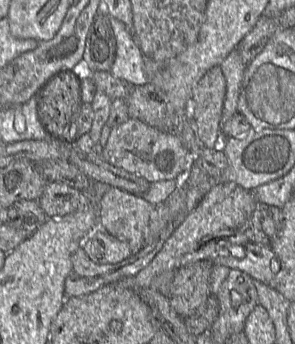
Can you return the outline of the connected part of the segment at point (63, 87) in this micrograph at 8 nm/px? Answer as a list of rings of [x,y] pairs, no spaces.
[[[60,71],[37,92],[37,113],[50,136],[78,138],[77,122],[83,105],[81,79],[72,71]]]

